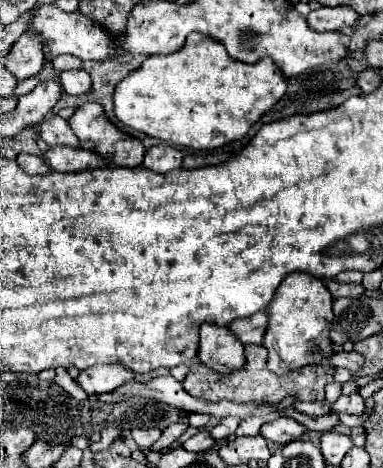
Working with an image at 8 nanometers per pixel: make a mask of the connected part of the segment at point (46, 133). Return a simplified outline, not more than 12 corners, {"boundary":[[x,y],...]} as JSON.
{"boundary":[[60,116],[40,122],[46,144],[80,148],[68,122]]}

